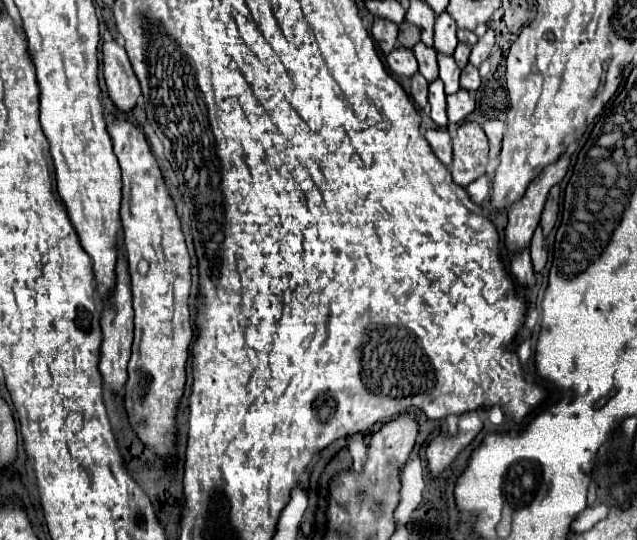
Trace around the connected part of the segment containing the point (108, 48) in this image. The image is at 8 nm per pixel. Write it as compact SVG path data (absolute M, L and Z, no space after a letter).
M117 41L103 43L103 73L109 97L113 99L115 107L119 111L131 111L137 103L137 97L141 95L141 87L133 73L125 47Z

